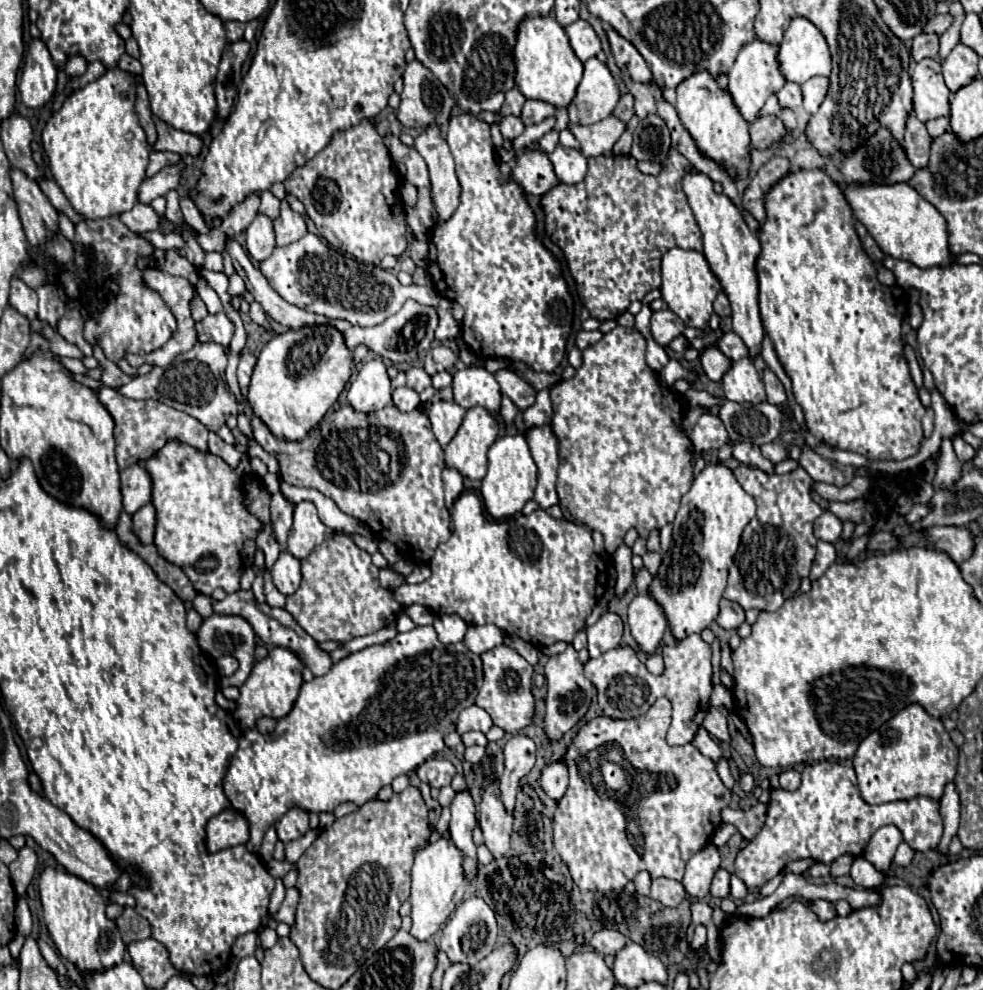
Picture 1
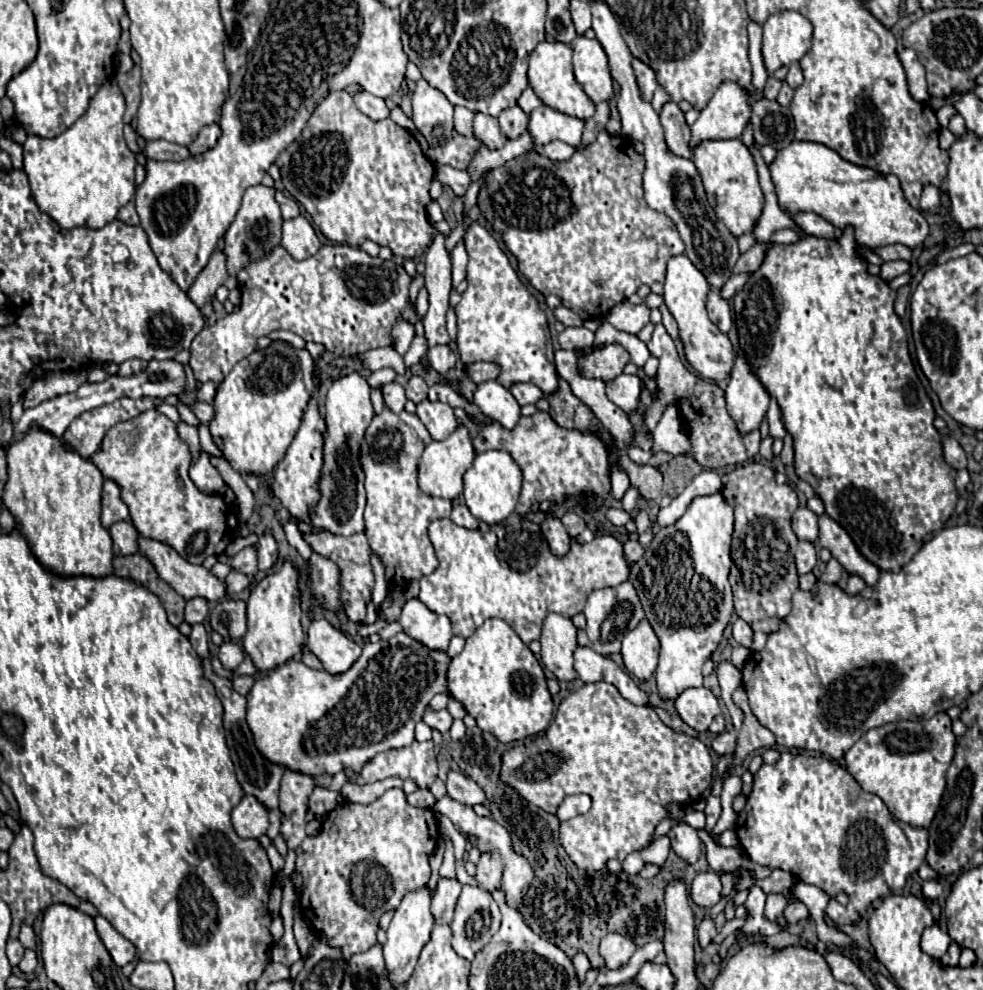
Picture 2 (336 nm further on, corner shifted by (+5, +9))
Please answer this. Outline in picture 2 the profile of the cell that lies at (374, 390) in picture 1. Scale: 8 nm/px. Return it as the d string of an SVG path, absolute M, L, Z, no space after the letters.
M352 372L348 376L338 378L328 394L326 394L326 424L328 436L324 442L324 466L320 478L320 502L316 506L316 514L310 518L314 526L320 526L338 536L352 536L364 532L364 472L358 464L358 448L364 430L368 428L374 412L370 412L370 386L364 376Z

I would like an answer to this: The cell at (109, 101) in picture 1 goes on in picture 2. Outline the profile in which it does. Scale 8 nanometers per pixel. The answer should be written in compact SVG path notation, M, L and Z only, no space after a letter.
M106 80L100 90L92 96L88 110L60 136L56 138L42 138L42 136L28 136L24 142L24 172L28 174L32 194L38 206L60 226L66 230L88 226L100 228L112 222L118 210L130 202L136 194L134 184L134 168L136 158L132 150L124 142L122 134L122 116L124 116L124 94L118 88L116 80Z

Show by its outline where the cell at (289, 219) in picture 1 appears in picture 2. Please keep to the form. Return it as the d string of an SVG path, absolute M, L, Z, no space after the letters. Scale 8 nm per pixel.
M296 216L282 224L282 246L296 260L310 258L320 250L320 240L304 216Z

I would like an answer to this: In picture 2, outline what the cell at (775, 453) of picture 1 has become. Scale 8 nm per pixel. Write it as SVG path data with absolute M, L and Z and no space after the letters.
M656 324L652 340L648 342L648 350L660 360L658 366L658 374L656 374L656 382L658 382L658 400L652 404L652 408L644 414L644 422L648 430L654 430L664 406L668 402L676 402L680 408L680 416L682 416L682 424L684 430L692 442L692 456L710 470L716 468L726 468L730 464L742 464L750 458L754 458L758 454L758 446L760 446L760 432L752 430L748 434L740 434L736 422L732 420L732 416L726 410L726 402L724 402L724 390L718 388L712 382L702 380L700 376L696 376L694 372L690 372L684 362L678 356L676 344L674 340L668 336L668 332L664 330L662 324Z

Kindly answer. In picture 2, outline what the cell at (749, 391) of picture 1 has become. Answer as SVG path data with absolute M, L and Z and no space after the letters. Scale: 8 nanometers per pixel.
M678 254L668 260L662 298L664 298L664 304L668 306L670 314L678 322L680 340L684 344L686 358L702 378L722 382L730 376L730 370L734 366L734 350L732 350L728 336L722 334L718 330L718 326L714 326L708 318L708 312L706 312L708 292L710 292L710 284L706 280L706 276L690 262L690 258L686 254Z

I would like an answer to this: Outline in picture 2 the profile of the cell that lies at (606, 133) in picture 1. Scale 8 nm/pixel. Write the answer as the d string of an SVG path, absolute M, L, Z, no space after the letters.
M540 106L530 114L530 124L528 130L534 138L536 146L544 146L552 140L562 140L570 146L580 146L582 142L582 130L584 130L584 120L562 114L554 108Z

